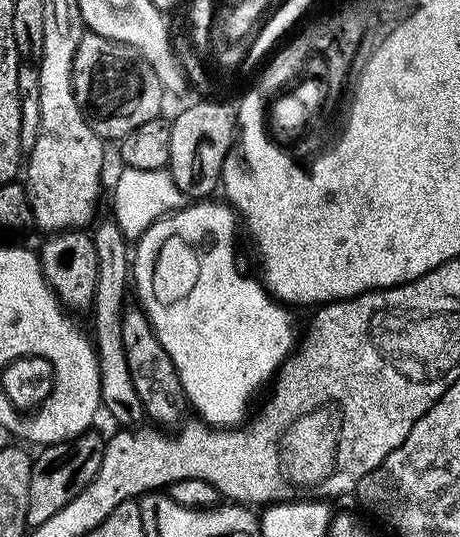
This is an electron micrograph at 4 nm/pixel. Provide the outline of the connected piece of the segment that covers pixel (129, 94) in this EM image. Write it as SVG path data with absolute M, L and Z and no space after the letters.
M86 34L81 37L73 63L73 89L83 118L106 142L120 141L122 136L131 134L131 130L143 126L143 122L151 122L162 115L163 89L155 70L144 56L126 44L116 44L102 36Z

